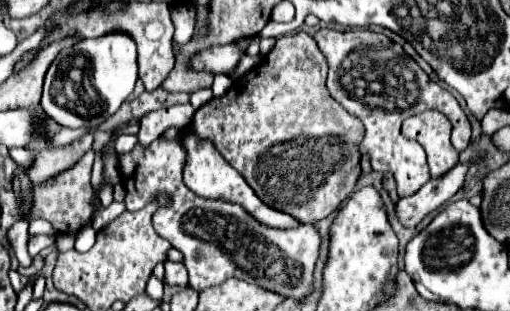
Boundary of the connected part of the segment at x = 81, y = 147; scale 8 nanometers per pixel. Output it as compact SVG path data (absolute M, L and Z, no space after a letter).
M85 134L81 140L55 150L49 150L47 142L29 144L27 148L35 150L37 156L31 170L27 170L27 176L37 184L51 180L53 176L57 176L57 172L65 172L65 168L73 168L73 164L77 164L77 160L81 160L81 156L85 156L85 152L91 150L91 144L93 144L91 134Z

